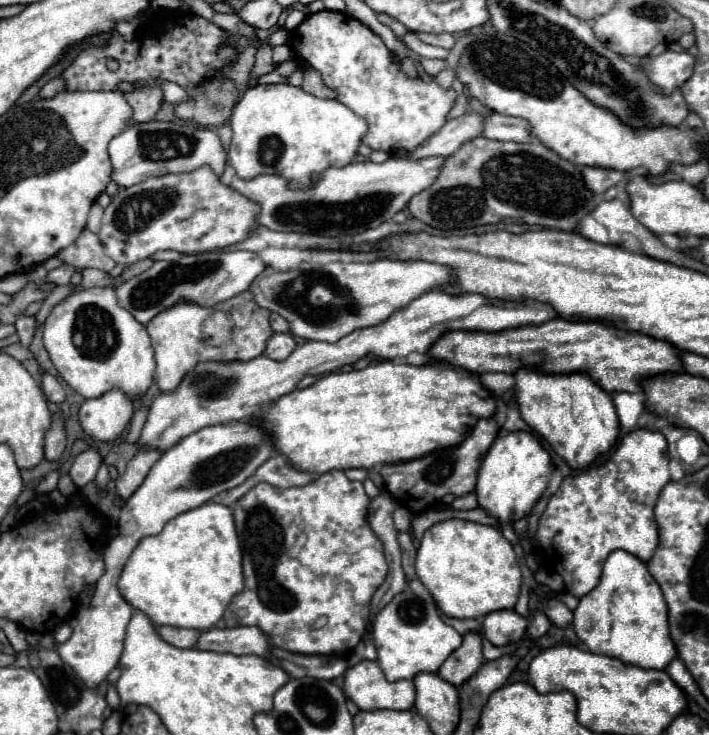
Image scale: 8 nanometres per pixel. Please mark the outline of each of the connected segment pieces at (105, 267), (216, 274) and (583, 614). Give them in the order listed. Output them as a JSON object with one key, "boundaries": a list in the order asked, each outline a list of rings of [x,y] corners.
{"boundaries":[[[[84,229],[82,235],[66,249],[58,251],[58,255],[62,261],[66,261],[68,265],[76,267],[76,269],[84,269],[84,267],[96,267],[96,269],[102,269],[102,271],[112,271],[112,267],[116,263],[112,263],[112,259],[106,257],[104,253],[104,247],[98,239],[96,233]]],[[[208,251],[182,255],[178,261],[156,261],[148,271],[120,283],[114,291],[118,305],[134,315],[142,325],[152,321],[160,311],[174,307],[180,301],[190,301],[202,307],[228,301],[234,295],[246,291],[250,283],[264,271],[264,263],[250,251]]],[[[626,551],[608,555],[602,567],[600,585],[580,599],[572,625],[592,653],[620,659],[626,665],[666,669],[676,657],[676,647],[668,631],[668,605],[660,585],[648,573],[646,563]]]]}

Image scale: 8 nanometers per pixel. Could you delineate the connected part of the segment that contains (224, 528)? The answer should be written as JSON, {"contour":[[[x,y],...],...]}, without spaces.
{"contour":[[[204,503],[168,521],[162,533],[142,539],[122,569],[118,589],[154,625],[212,629],[232,597],[244,589],[242,553],[232,509],[220,503]]]}

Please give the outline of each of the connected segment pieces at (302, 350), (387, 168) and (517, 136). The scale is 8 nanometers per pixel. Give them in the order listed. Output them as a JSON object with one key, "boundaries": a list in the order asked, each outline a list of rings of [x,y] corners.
{"boundaries":[[[[434,289],[392,313],[380,325],[352,331],[352,335],[346,335],[338,343],[306,341],[304,345],[296,347],[294,353],[284,361],[274,361],[266,355],[260,355],[256,359],[240,363],[198,363],[196,369],[182,379],[180,387],[174,393],[160,393],[154,399],[138,445],[146,449],[168,451],[180,439],[184,439],[184,435],[200,431],[200,427],[208,427],[208,423],[230,423],[232,419],[250,419],[260,411],[262,405],[270,405],[282,395],[294,391],[302,377],[332,373],[344,365],[356,363],[366,355],[394,359],[406,357],[412,351],[426,353],[444,331],[502,331],[520,325],[540,325],[554,317],[556,311],[550,305],[538,301],[494,301],[474,293],[448,295],[444,291]]],[[[400,155],[390,157],[384,163],[350,163],[346,167],[330,167],[324,173],[314,175],[314,183],[308,189],[292,189],[288,179],[280,175],[258,175],[254,179],[240,179],[236,171],[228,165],[220,181],[260,205],[260,213],[256,217],[258,225],[264,225],[272,231],[300,231],[326,237],[344,237],[390,221],[398,211],[408,205],[412,195],[432,185],[432,179],[436,179],[442,163],[444,157],[412,161]]],[[[496,113],[486,115],[482,137],[498,139],[498,141],[520,141],[520,143],[532,141],[528,123],[524,123],[522,119],[512,119],[512,117],[504,117]]]]}

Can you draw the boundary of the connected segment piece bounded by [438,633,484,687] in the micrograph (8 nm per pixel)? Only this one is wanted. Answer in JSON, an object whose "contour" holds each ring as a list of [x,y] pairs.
{"contour":[[[468,633],[468,635],[464,635],[462,645],[438,669],[438,675],[444,681],[448,681],[448,683],[452,683],[452,685],[458,687],[466,679],[470,679],[480,669],[482,663],[484,663],[484,657],[482,657],[480,635]]]}

